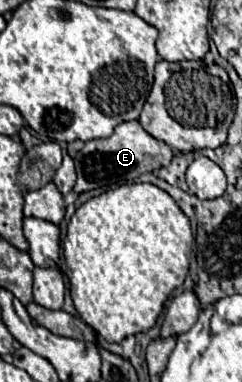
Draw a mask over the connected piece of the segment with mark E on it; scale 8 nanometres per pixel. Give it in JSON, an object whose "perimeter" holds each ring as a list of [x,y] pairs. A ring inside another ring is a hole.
{"perimeter":[[[124,121],[116,127],[112,137],[106,139],[92,139],[88,141],[82,151],[76,155],[76,193],[84,193],[98,187],[116,187],[124,183],[134,183],[142,173],[156,171],[160,167],[170,165],[174,157],[174,151],[170,145],[162,143],[160,139],[154,139],[150,133],[142,129],[138,121]]]}

